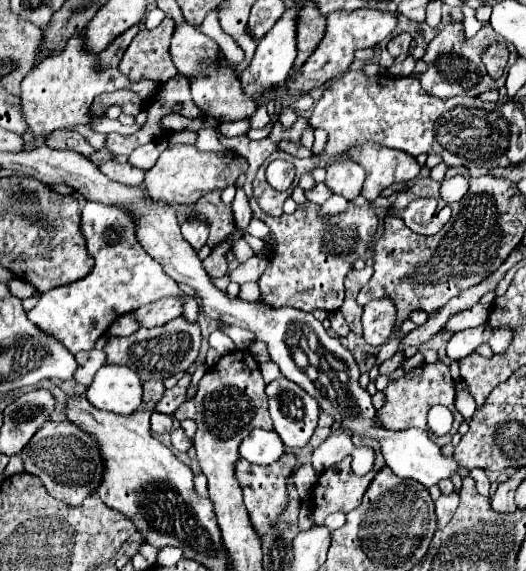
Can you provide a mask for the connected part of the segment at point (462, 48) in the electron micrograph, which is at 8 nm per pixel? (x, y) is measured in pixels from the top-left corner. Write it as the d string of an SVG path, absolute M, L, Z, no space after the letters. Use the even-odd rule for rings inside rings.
M453 20L453 22L445 24L435 34L435 38L427 44L425 56L421 58L427 64L427 72L419 74L417 80L421 82L425 92L429 92L435 98L443 98L443 100L445 98L453 98L453 96L465 96L465 94L479 96L479 94L489 92L489 90L499 90L499 88L505 86L505 74L499 80L493 80L487 74L485 64L481 62L483 52L493 42L503 42L503 40L493 32L491 26L483 26L473 38L467 38L465 30L463 30L463 22L461 20Z

